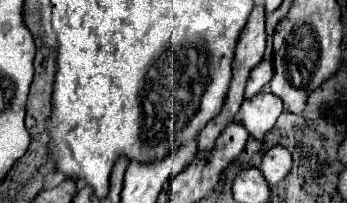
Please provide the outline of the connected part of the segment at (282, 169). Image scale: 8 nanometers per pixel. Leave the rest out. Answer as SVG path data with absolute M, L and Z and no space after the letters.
M272 146L262 164L260 164L260 170L264 170L264 178L268 178L268 184L274 186L278 182L282 182L290 170L292 170L292 154L284 148L284 146Z

